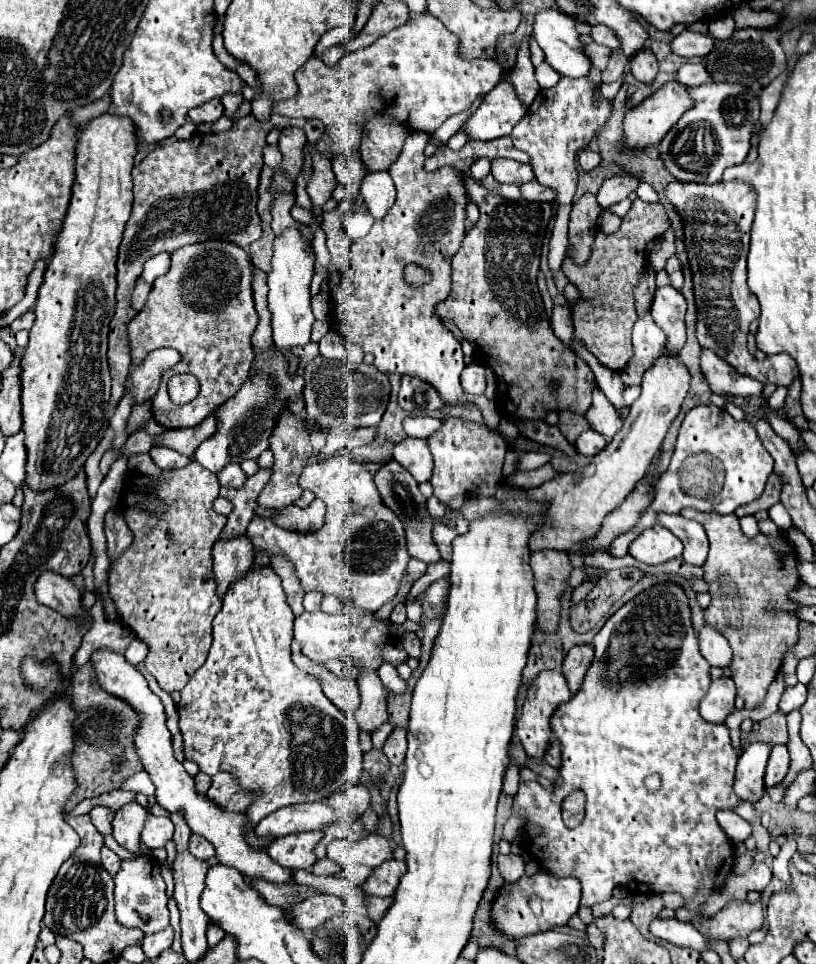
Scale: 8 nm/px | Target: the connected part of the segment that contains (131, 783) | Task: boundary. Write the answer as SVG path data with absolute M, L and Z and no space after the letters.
M140 771L140 773L132 775L132 777L128 777L128 779L120 785L120 789L122 789L122 791L140 791L140 793L144 793L144 795L148 795L148 797L154 795L154 783L152 783L150 777L146 775L146 771Z

